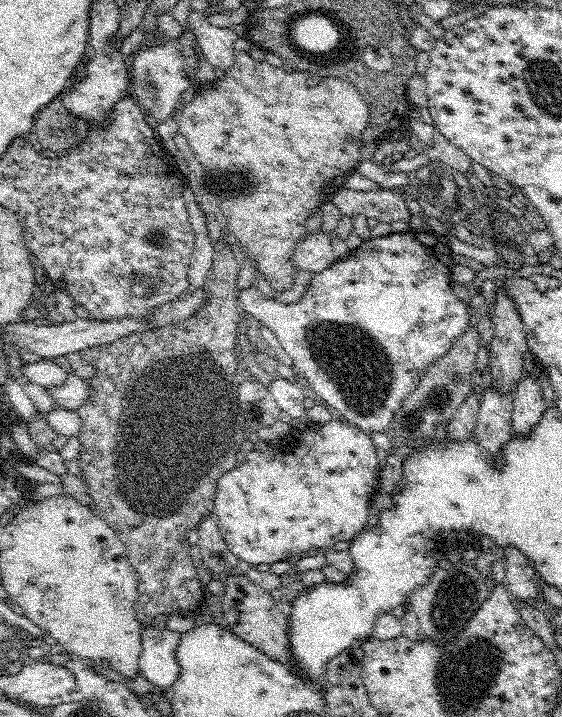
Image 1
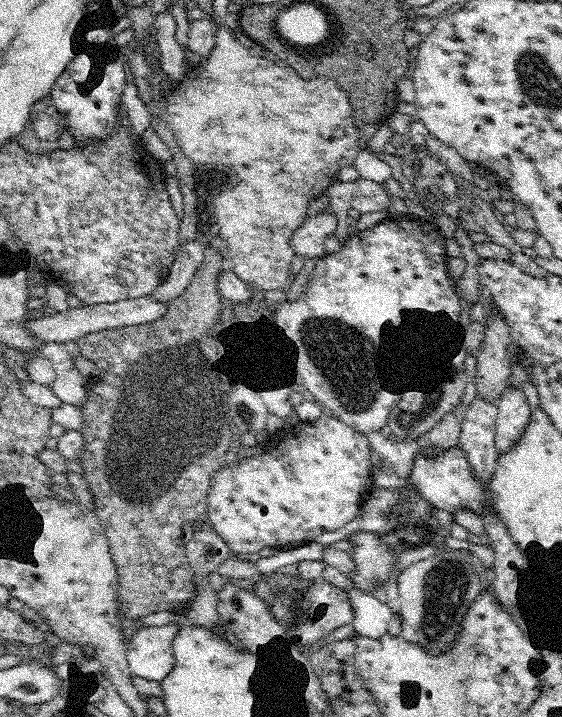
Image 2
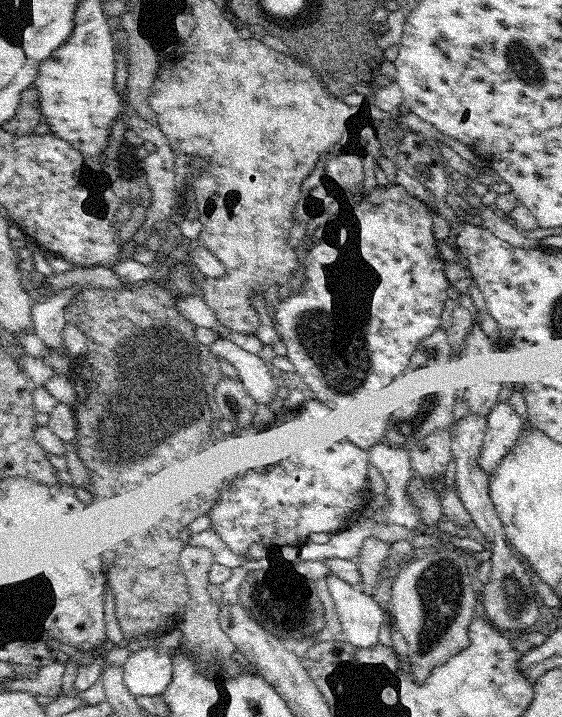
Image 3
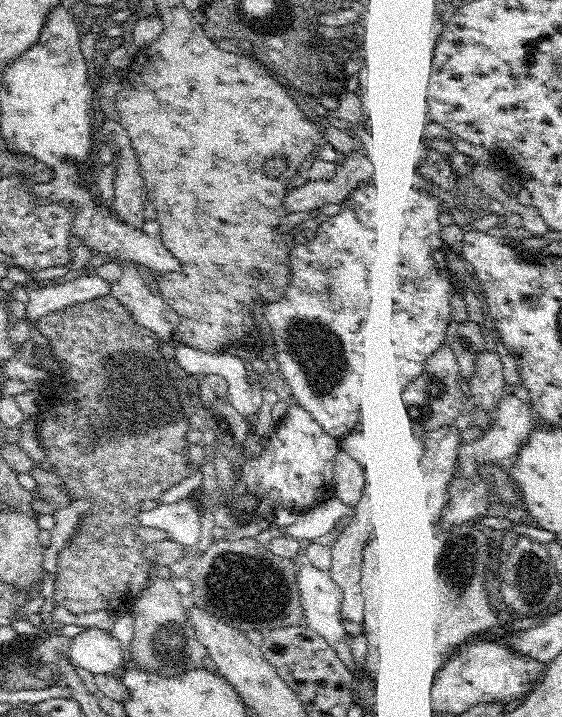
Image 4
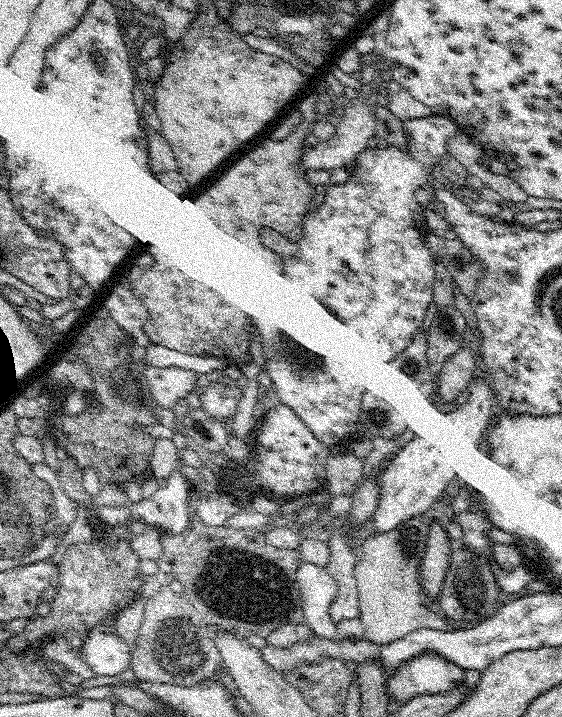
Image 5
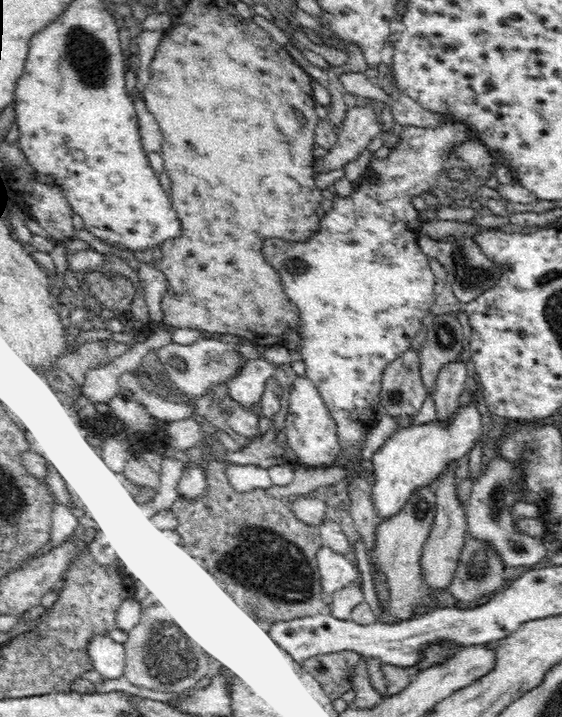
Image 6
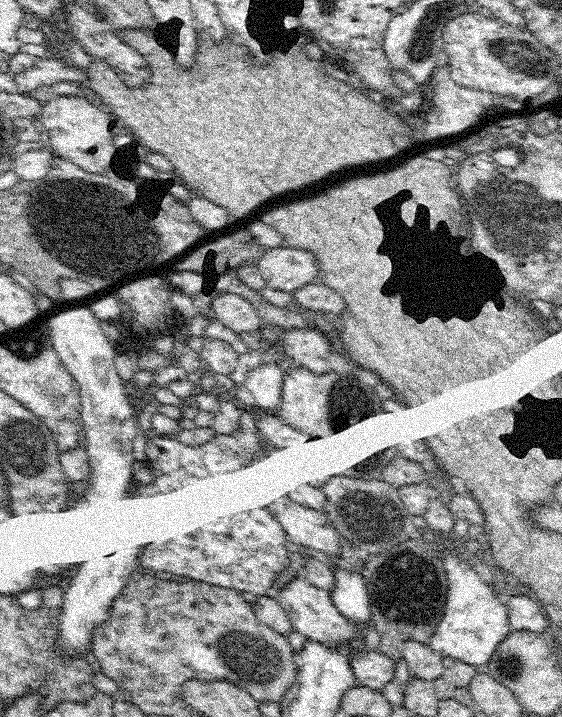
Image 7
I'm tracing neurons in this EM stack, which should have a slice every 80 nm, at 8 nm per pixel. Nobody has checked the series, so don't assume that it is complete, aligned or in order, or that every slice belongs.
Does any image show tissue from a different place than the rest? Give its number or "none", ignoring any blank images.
7

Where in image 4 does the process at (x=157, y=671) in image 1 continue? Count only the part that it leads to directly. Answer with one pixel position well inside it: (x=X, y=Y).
(x=96, y=650)

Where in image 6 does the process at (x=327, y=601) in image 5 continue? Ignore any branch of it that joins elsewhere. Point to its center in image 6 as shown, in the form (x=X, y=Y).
(x=336, y=572)

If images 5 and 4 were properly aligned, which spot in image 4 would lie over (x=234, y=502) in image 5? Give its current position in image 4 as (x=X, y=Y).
(x=240, y=500)

